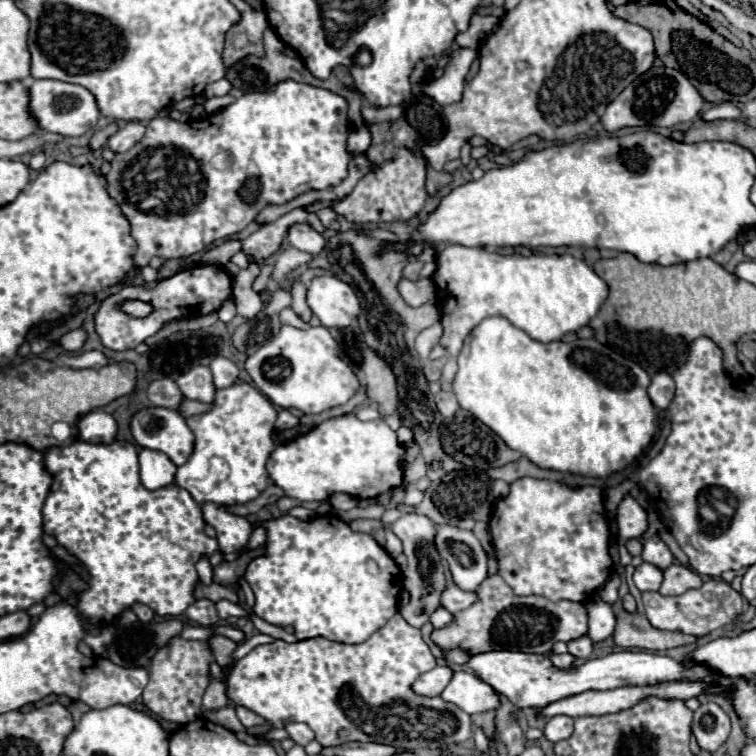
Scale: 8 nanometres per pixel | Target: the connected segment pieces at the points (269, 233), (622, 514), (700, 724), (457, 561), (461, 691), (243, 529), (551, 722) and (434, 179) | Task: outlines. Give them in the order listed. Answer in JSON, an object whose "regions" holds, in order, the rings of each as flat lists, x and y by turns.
{"regions":[[[297,208,271,224,263,224,257,232,253,232,249,238,243,240,243,252,249,254,253,260,263,260,275,254,285,238,287,228,295,222,305,222,305,218,307,218,307,212,303,208]],[[625,496,623,502,617,508,617,524,619,524,620,560,616,565,616,569,619,574,622,574,625,571,625,567,632,560,632,556,627,552,625,542,631,540,631,538,641,538,647,532,647,528,649,528,647,512,631,496]],[[707,702,695,710,693,718,693,736,705,752,715,752,729,736,731,722,729,716,721,710,719,704]],[[441,524,437,526,435,546,439,548,439,556,449,564,453,582,461,590,475,592,487,578,487,554,471,530]],[[455,672,447,688,441,692,441,698,467,714,495,710,499,706,495,690,469,672]],[[205,502,201,504,203,520,217,530,217,542,223,554,233,554,239,552,249,536,251,536,251,522,243,516,235,516,227,512,225,506,215,504,215,502]],[[553,716,545,724,545,738,549,742,565,740,573,734,573,718,571,716]],[[425,158,425,166,427,166,427,192,429,194,433,194,435,190,439,190,441,186,445,186,445,184,449,184,451,182,451,174,449,172,445,172,445,170,435,170,431,164,429,164,429,160]]]}

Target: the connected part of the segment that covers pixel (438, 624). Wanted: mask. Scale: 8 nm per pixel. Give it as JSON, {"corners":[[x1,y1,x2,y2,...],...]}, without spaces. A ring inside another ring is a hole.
{"corners":[[437,608,431,616,429,616,429,622,435,626,435,628,443,628,445,624,449,624,451,620,451,614,445,612,445,608]]}

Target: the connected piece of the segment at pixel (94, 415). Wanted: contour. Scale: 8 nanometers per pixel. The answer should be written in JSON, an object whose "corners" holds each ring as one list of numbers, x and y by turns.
{"corners":[[93,410,79,420,79,438,91,444,109,444,115,440,117,422,103,410]]}

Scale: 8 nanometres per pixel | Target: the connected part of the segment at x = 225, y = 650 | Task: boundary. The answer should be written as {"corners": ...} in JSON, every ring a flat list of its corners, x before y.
{"corners":[[213,634,207,638,207,644,209,644,209,650,213,652,215,656,215,662,219,666,233,666,233,660,231,660,231,652,237,648,237,644,225,636,219,636,219,634]]}

